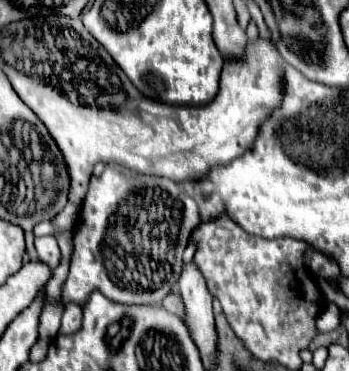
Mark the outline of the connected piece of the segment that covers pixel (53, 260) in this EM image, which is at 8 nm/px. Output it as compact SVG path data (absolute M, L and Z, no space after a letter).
M42 236L34 240L34 248L38 252L38 258L46 262L50 268L56 268L60 262L60 248L56 244L54 236Z

